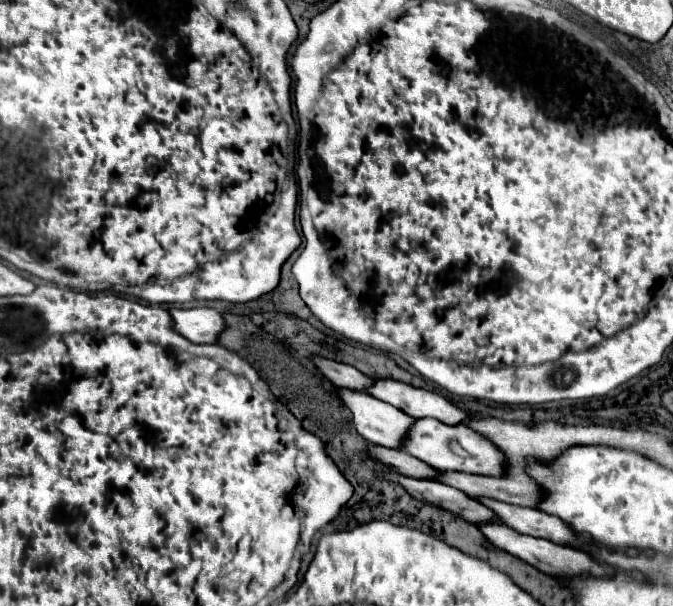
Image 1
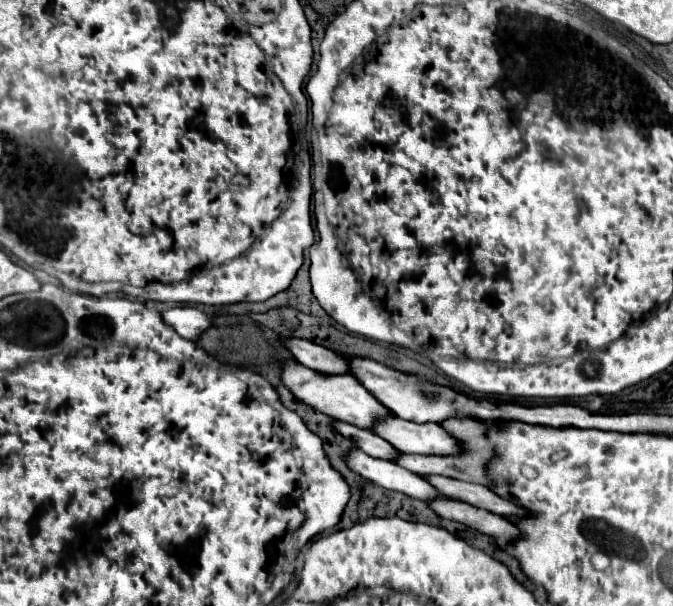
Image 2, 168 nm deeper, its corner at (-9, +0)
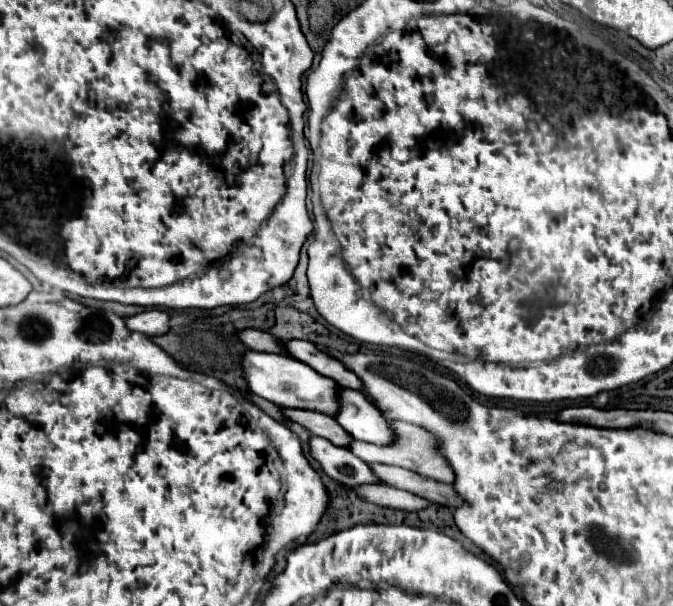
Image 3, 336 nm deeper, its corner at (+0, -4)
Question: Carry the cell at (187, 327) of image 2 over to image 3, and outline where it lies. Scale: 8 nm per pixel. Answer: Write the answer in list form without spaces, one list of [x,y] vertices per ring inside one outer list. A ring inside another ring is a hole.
[[[145,310],[137,316],[127,318],[127,328],[147,336],[161,336],[169,330],[169,316],[163,310]]]

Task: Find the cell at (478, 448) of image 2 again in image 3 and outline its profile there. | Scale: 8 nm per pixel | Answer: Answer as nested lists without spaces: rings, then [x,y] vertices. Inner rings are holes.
[[[391,422],[395,434],[397,434],[397,440],[393,446],[375,446],[375,444],[367,444],[367,442],[359,442],[359,440],[353,440],[349,450],[359,456],[363,462],[367,464],[391,464],[391,466],[401,466],[401,468],[407,468],[407,470],[413,470],[417,474],[423,474],[427,478],[433,478],[433,480],[439,480],[439,482],[453,482],[455,480],[455,472],[451,468],[451,464],[447,462],[447,458],[441,454],[441,448],[439,448],[439,440],[435,434],[431,434],[427,428],[423,426],[417,426],[417,424],[409,424],[409,422]]]

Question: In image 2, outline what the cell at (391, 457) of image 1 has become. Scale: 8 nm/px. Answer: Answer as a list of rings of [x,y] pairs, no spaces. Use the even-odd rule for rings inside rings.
[[[334,420],[332,422],[334,428],[344,436],[348,438],[354,446],[358,446],[360,450],[364,450],[366,454],[374,456],[374,458],[384,458],[384,460],[392,460],[398,456],[398,452],[386,442],[382,440],[380,436],[376,436],[374,432],[370,430],[364,430],[364,428],[356,428],[352,424],[344,424],[344,422],[338,422]]]

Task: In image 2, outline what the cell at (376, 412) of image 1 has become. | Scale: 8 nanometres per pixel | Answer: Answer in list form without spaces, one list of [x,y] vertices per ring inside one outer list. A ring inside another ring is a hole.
[[[286,360],[286,362],[282,362],[280,380],[306,406],[320,410],[322,414],[326,414],[334,420],[354,424],[358,428],[370,428],[380,416],[388,414],[388,410],[384,406],[380,406],[380,402],[376,402],[376,398],[372,398],[372,394],[368,394],[368,390],[364,390],[364,386],[360,386],[360,382],[356,382],[356,378],[352,378],[352,374],[326,376],[312,368],[302,366],[296,360]]]

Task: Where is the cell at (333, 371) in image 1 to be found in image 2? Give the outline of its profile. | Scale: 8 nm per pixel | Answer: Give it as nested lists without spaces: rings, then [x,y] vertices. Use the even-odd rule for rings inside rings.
[[[280,338],[288,352],[312,370],[320,370],[320,374],[348,374],[348,362],[340,358],[340,354],[332,352],[330,348],[318,346],[310,340],[300,338]]]

